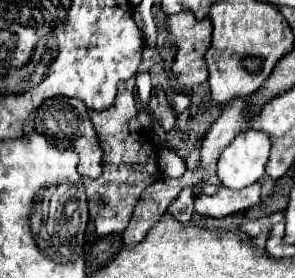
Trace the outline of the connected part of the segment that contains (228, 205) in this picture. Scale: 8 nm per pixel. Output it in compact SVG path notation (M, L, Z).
M251 184L243 190L231 190L231 188L219 188L213 196L195 194L195 212L201 216L211 218L223 218L235 212L249 210L259 202L261 186Z

